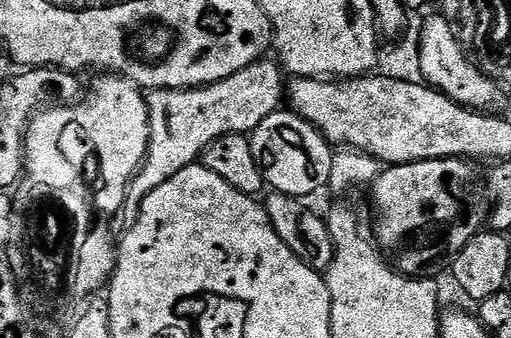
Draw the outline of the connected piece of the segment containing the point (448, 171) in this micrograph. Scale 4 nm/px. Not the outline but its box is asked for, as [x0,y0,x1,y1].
[374,159,488,276]

